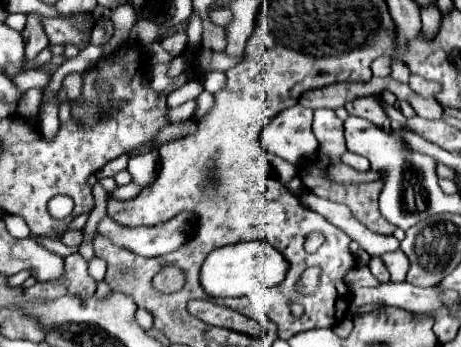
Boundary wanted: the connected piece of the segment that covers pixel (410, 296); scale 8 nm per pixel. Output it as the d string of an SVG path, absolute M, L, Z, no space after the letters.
M382 282L376 288L356 288L352 290L352 302L356 306L362 304L384 304L402 308L414 314L430 312L430 308L438 308L438 286L434 288L418 288L408 282Z

